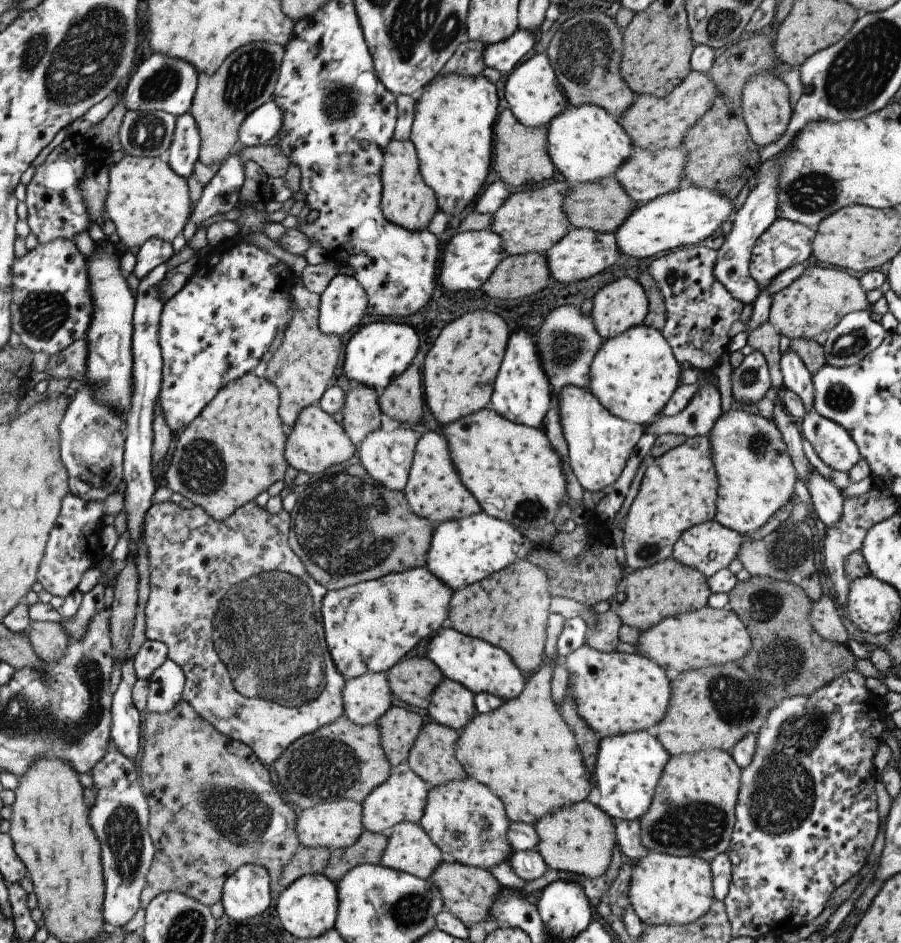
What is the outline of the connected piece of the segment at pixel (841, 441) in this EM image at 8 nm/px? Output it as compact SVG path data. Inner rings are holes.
M814 410L804 414L800 436L811 444L819 460L832 470L847 473L860 459L857 445L849 433Z

